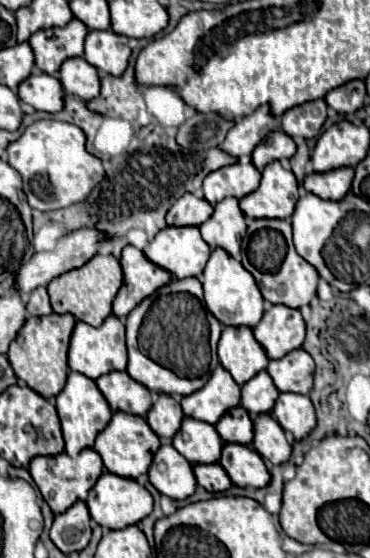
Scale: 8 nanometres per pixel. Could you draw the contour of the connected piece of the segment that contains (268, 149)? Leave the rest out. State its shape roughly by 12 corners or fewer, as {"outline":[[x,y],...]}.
{"outline":[[274,130],[252,152],[258,170],[272,160],[292,158],[294,140]]}

